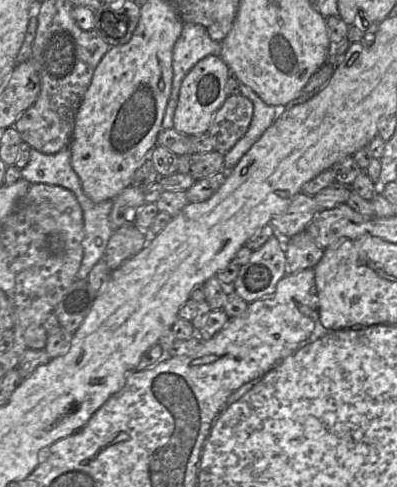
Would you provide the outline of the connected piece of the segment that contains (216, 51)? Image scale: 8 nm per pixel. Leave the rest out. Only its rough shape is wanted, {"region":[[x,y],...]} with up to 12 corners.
{"region":[[184,23],[173,47],[172,88],[162,129],[173,116],[184,77],[221,42],[203,25]]}

